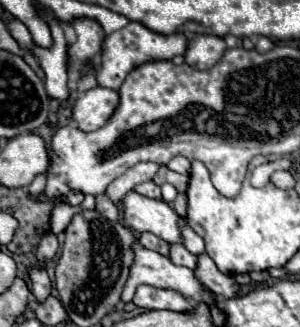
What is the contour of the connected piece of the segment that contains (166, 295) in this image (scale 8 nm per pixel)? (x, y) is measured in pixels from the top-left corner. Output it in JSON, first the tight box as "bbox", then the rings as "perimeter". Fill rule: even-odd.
{"bbox":[132,284,192,310],"perimeter":[[[146,284],[138,286],[132,302],[142,310],[192,310],[190,302],[180,292]]]}

